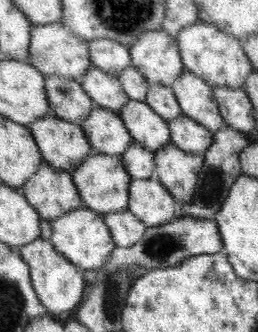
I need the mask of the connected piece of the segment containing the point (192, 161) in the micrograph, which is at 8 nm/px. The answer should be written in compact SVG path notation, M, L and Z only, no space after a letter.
M169 142L154 152L155 178L178 204L194 203L195 182L204 165L203 155L193 155Z

